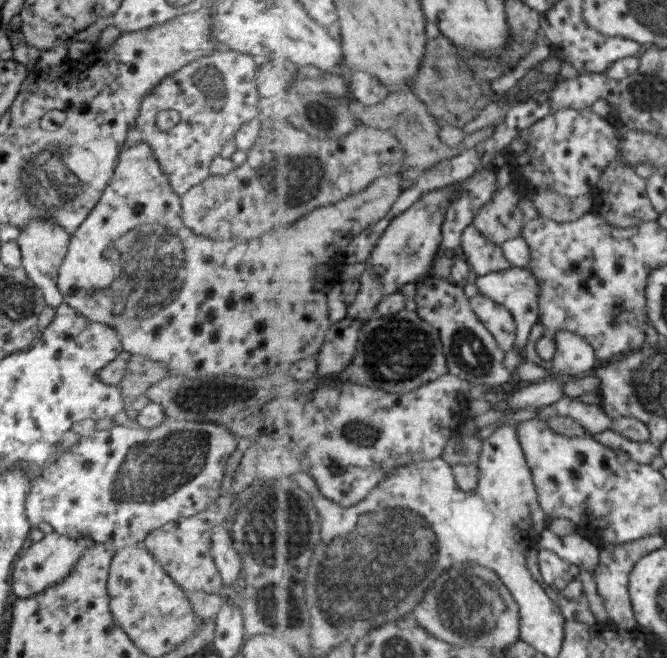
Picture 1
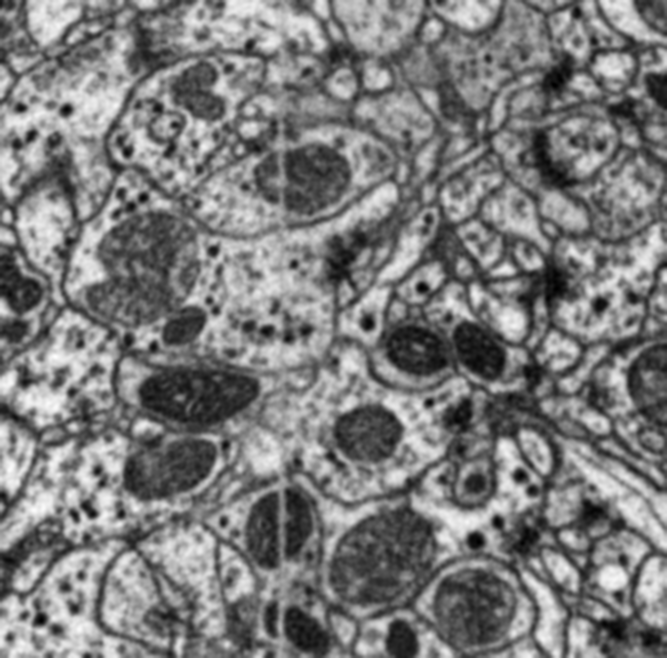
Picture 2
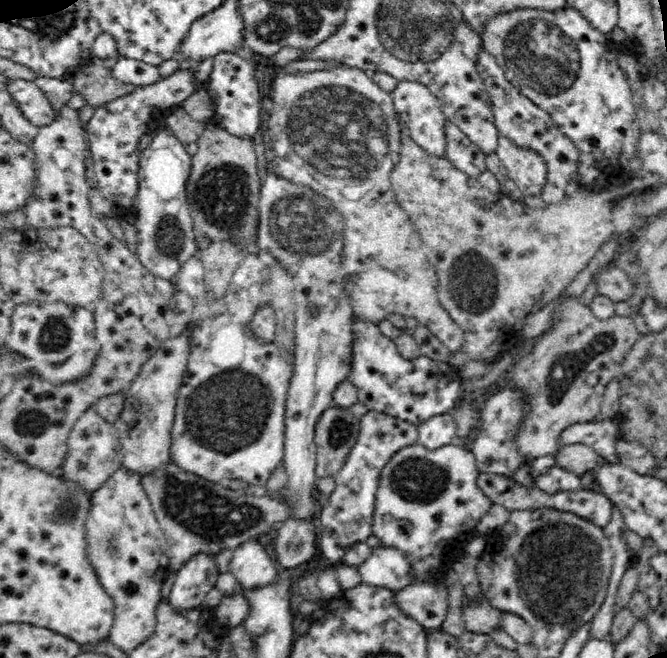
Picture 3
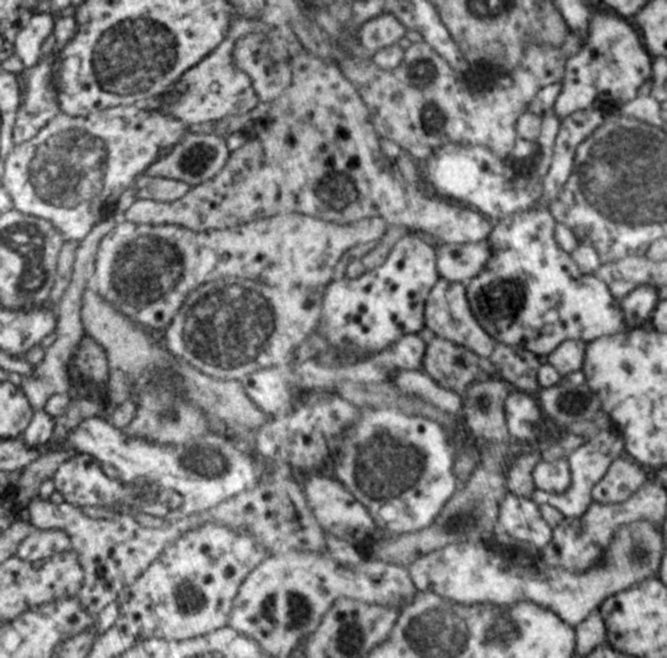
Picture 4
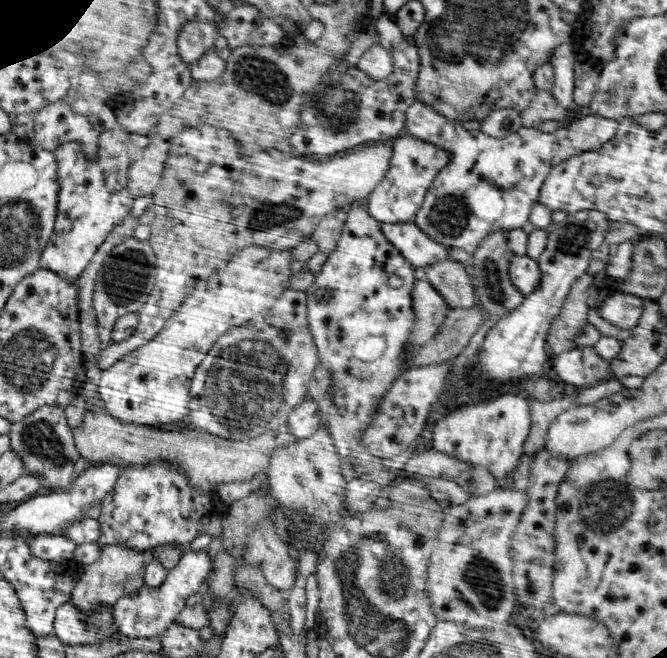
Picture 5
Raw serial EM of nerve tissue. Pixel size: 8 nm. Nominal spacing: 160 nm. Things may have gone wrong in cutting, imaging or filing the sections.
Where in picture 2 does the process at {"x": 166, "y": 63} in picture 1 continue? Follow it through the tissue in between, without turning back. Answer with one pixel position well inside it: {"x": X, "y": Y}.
{"x": 55, "y": 121}

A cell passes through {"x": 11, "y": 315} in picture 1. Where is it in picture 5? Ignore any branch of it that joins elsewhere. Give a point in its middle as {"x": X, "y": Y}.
{"x": 42, "y": 441}

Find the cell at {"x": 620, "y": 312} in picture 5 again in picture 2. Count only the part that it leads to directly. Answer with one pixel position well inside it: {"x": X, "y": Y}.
{"x": 376, "y": 556}

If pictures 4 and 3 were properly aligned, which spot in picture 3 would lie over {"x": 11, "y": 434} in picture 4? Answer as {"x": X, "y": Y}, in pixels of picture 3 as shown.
{"x": 142, "y": 49}

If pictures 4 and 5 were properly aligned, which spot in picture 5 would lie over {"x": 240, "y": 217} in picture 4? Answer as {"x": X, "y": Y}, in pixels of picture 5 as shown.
{"x": 191, "y": 296}

